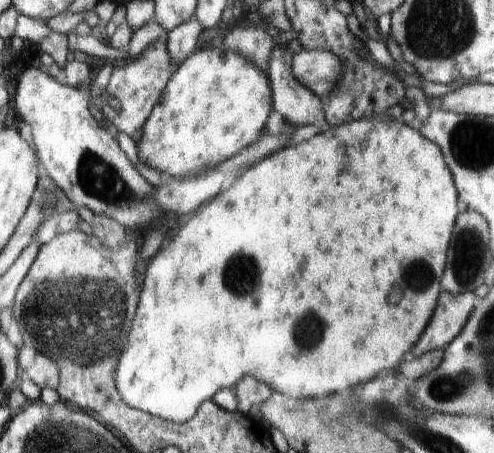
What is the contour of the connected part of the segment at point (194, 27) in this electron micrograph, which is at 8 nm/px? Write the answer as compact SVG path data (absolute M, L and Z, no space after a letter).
M196 19L189 20L186 24L173 28L167 36L170 56L173 57L174 66L178 68L186 58L196 51L198 36L203 28Z

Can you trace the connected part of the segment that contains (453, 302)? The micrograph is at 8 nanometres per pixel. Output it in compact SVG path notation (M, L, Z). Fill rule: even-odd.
M472 291L458 295L441 292L434 314L426 325L422 338L418 340L414 355L422 356L432 350L444 350L468 322L477 299Z

